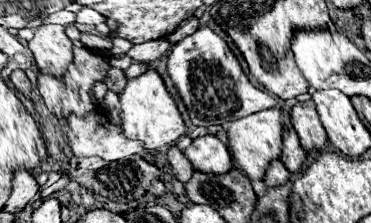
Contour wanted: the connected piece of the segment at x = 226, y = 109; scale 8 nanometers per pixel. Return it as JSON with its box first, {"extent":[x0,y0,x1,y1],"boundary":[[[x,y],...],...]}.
{"extent":[168,26,276,126],"boundary":[[[206,26],[172,46],[168,54],[168,74],[172,76],[194,126],[210,126],[218,124],[218,120],[238,120],[276,106],[276,98],[250,84],[228,44]]]}

